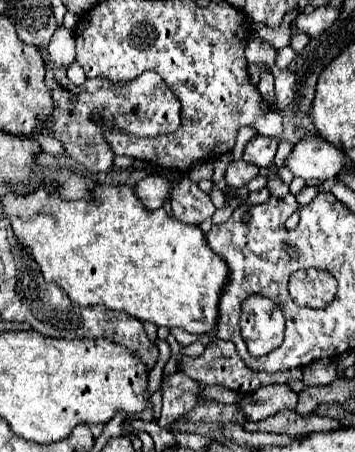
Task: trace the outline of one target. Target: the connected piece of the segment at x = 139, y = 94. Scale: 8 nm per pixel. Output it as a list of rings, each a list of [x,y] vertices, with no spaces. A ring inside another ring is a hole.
[[[45,61],[45,69],[45,81],[53,97],[53,111],[51,117],[43,121],[43,125],[47,125],[47,131],[63,143],[65,153],[77,159],[91,173],[103,173],[113,167],[115,155],[101,135],[103,131],[119,129],[123,133],[133,133],[139,137],[159,137],[173,133],[181,125],[179,99],[153,71],[145,71],[141,73],[141,77],[125,85],[115,85],[107,79],[91,79],[77,87],[67,79],[65,67],[55,65],[53,61]],[[95,115],[103,119],[103,125],[97,125],[93,121]]]

